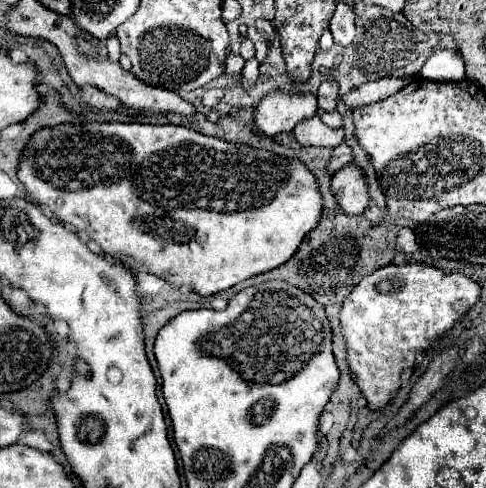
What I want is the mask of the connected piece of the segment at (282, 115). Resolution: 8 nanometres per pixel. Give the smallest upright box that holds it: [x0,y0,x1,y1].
[253,89,343,135]

